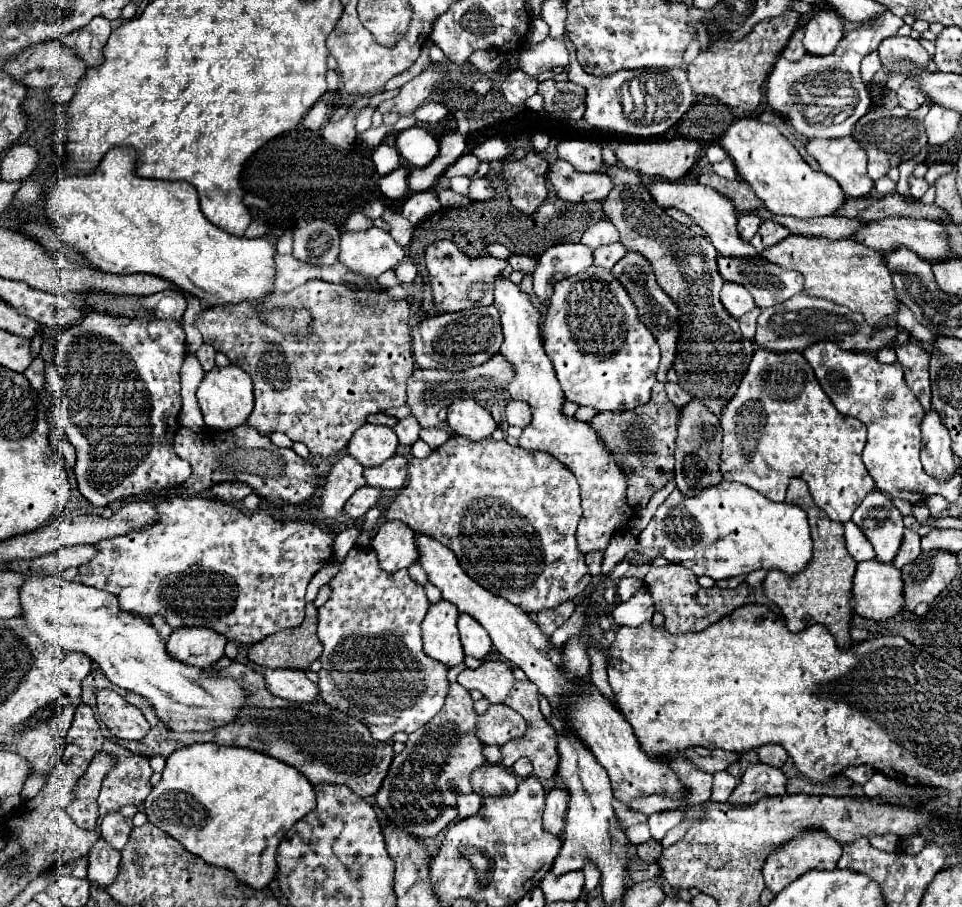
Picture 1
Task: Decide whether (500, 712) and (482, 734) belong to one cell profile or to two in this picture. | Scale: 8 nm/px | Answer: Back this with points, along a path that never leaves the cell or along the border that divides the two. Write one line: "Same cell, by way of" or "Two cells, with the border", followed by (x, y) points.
Same cell, by way of (493, 721)

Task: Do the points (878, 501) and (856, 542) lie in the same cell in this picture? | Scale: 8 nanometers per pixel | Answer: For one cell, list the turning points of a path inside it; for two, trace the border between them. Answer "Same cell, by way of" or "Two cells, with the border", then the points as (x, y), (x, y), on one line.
Two cells, with the border (852, 521), (863, 531), (863, 534), (873, 545), (876, 559)

